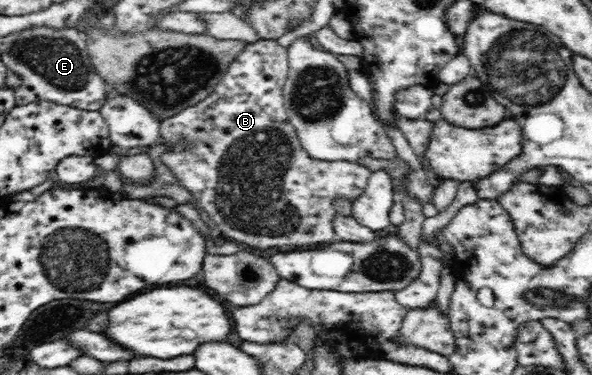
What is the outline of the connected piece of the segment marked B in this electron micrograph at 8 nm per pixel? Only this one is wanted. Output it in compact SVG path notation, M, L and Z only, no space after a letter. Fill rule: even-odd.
M260 38L256 43L247 44L235 57L215 89L203 101L160 123L160 136L165 139L167 147L179 143L179 137L186 144L181 153L163 152L160 155L162 162L194 195L210 225L217 226L225 238L250 248L331 244L335 241L331 221L337 214L333 210L333 201L337 197L349 201L359 197L372 174L357 162L321 161L303 149L284 106L288 69L287 49L278 45L276 40Z

